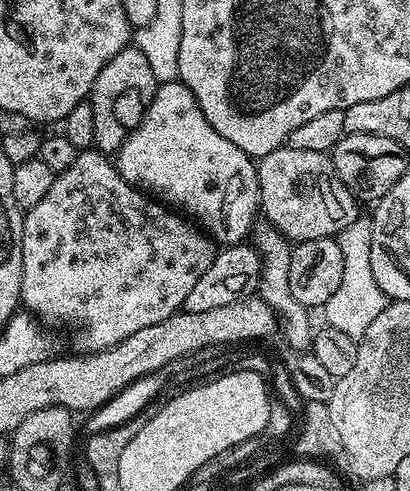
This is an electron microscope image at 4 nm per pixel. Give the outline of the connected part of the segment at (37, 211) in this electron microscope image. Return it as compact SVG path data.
M82 150L79 151L76 162L72 162L72 166L68 166L68 170L55 175L48 194L44 194L44 202L36 202L36 206L25 209L22 218L22 281L20 282L22 298L20 304L25 311L46 322L75 320L82 327L82 333L74 340L75 346L78 347L75 349L82 354L103 352L124 342L124 338L128 338L128 334L136 334L136 330L144 330L144 326L164 322L164 318L179 311L184 298L188 298L188 294L192 294L192 286L196 286L200 274L204 274L204 270L208 270L208 266L212 266L215 255L215 241L211 240L197 223L183 218L177 211L171 210L167 205L151 198L147 193L135 188L133 184L129 184L119 174L109 155L97 150Z

